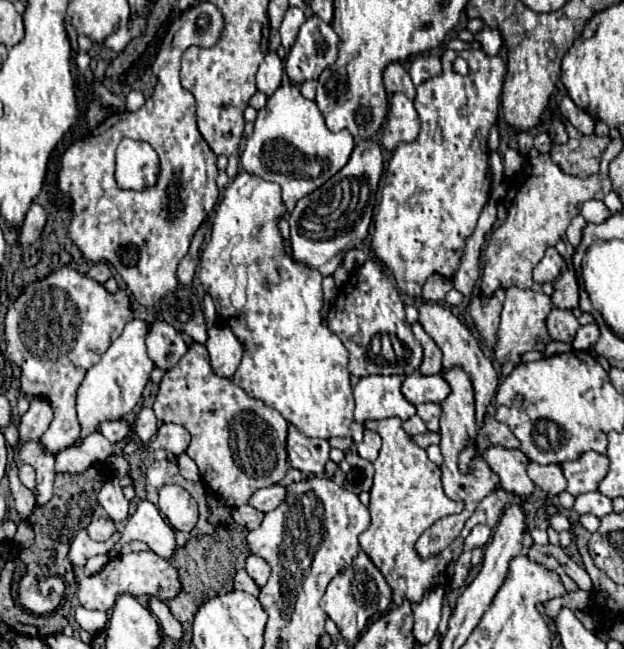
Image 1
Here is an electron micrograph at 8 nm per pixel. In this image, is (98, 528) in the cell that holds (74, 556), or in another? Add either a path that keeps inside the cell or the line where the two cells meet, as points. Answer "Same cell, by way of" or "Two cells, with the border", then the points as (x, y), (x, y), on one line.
Two cells, with the border (85, 530), (87, 531), (88, 536), (93, 541), (105, 542), (108, 539), (110, 539), (120, 529)

